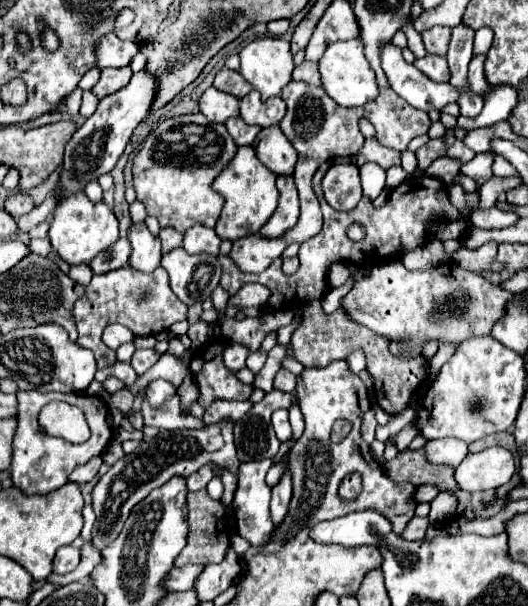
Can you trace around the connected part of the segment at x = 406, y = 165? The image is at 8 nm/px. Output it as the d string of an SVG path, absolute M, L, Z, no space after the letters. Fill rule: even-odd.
M403 150L401 152L401 168L407 174L413 174L413 170L417 168L417 156L415 156L415 152L411 152L411 150Z

